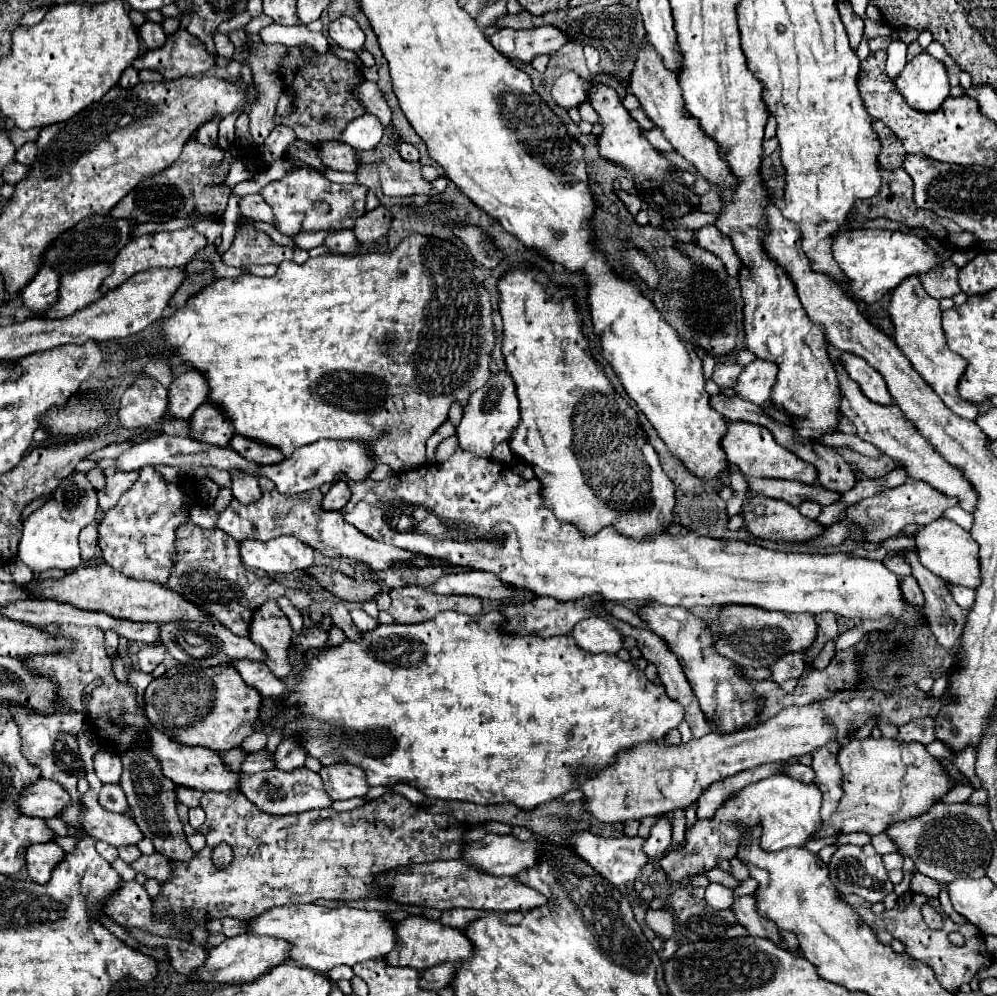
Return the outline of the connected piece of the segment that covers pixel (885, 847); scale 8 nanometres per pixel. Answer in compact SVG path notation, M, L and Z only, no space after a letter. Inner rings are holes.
M881 833L881 835L873 835L871 837L871 845L875 847L875 851L879 853L879 855L883 855L883 853L893 853L897 847L893 847L893 841L889 841L889 837L885 835L885 833Z

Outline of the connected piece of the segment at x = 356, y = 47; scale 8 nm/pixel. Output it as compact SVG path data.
M339 17L337 21L333 21L329 25L329 35L341 49L349 49L355 53L359 53L365 43L365 33L351 17Z

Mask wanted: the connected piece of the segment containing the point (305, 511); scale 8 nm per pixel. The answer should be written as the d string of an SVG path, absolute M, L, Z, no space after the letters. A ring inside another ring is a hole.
M275 489L263 493L261 499L253 505L251 503L243 505L237 499L233 499L229 507L223 513L219 513L217 527L237 541L245 541L245 539L269 541L279 535L295 535L297 539L301 539L315 551L323 553L325 557L353 557L363 561L369 569L385 569L393 561L413 561L413 565L421 565L421 563L425 565L425 561L429 561L429 557L421 553L411 553L365 537L357 527L353 527L343 519L341 511L323 511L321 501L323 501L323 493L319 489L311 489L309 493L297 493L297 495L283 495L277 493Z

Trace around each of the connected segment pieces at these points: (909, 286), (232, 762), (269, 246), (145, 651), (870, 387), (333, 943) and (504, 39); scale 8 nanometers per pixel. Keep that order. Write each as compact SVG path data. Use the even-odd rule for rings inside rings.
M907 277L897 289L893 289L889 313L891 313L893 325L895 325L895 343L905 353L905 357L911 361L915 371L929 383L929 387L943 399L943 403L955 415L975 421L981 413L979 405L963 401L957 393L957 385L961 381L961 375L965 373L967 361L947 347L945 333L941 329L939 301L929 297L925 293L925 289L921 289L919 277Z
M231 749L231 751L221 751L219 755L221 755L223 763L225 763L225 765L229 765L229 769L231 769L231 771L237 771L237 769L241 767L241 761L245 759L245 753L241 753L239 749Z
M253 223L239 225L229 251L223 253L223 261L233 267L265 265L265 263L279 265L285 259L293 259L293 247L281 247L273 243L271 237L255 229Z
M147 645L139 651L139 669L145 673L153 673L153 669L165 659L165 647L163 645Z
M841 353L841 363L847 371L847 375L859 385L863 395L879 405L889 405L891 395L887 391L887 385L879 371L875 371L865 359L853 355L853 353Z
M281 905L243 923L247 925L249 933L285 939L291 943L289 959L293 959L299 967L307 967L319 973L327 973L337 965L353 967L365 959L383 957L397 943L393 923L383 919L383 913L359 911L351 907L329 909L321 905Z
M537 27L537 29L501 29L491 35L491 45L505 57L531 63L537 55L553 55L567 43L565 33L553 27Z

